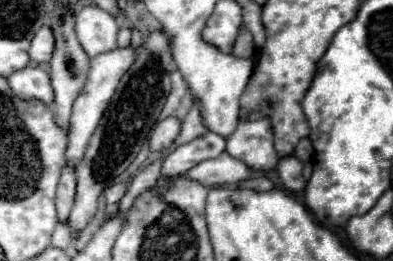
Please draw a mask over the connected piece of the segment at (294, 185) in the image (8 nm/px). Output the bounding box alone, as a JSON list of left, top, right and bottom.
[277,154,305,192]

